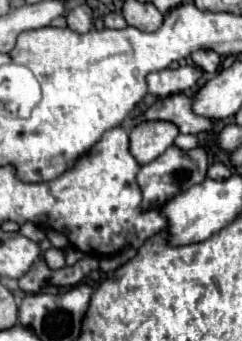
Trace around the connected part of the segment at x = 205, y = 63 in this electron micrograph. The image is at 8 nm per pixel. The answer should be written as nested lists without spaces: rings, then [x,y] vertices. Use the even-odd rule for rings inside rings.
[[[196,50],[192,54],[192,60],[204,72],[216,72],[218,70],[218,64],[220,64],[220,56],[214,50]]]

